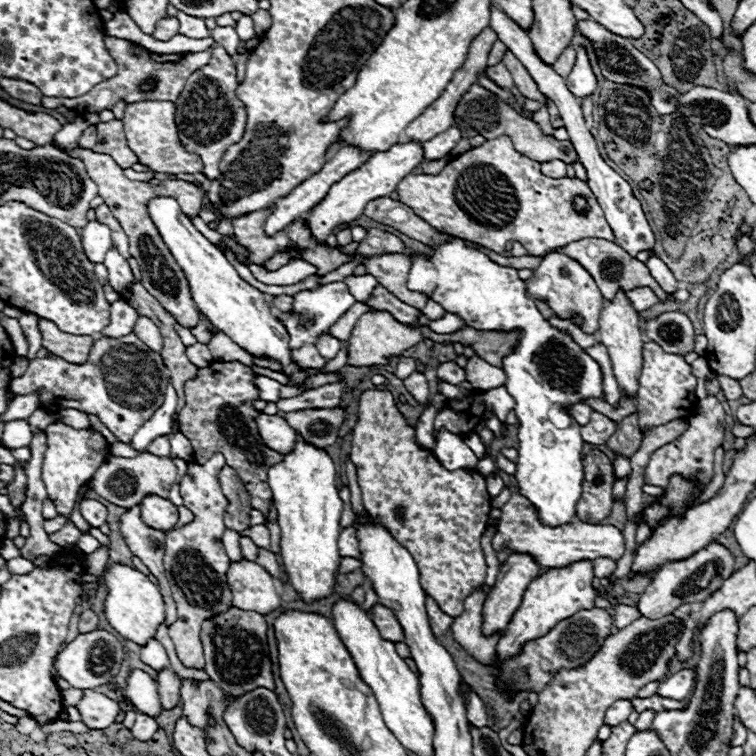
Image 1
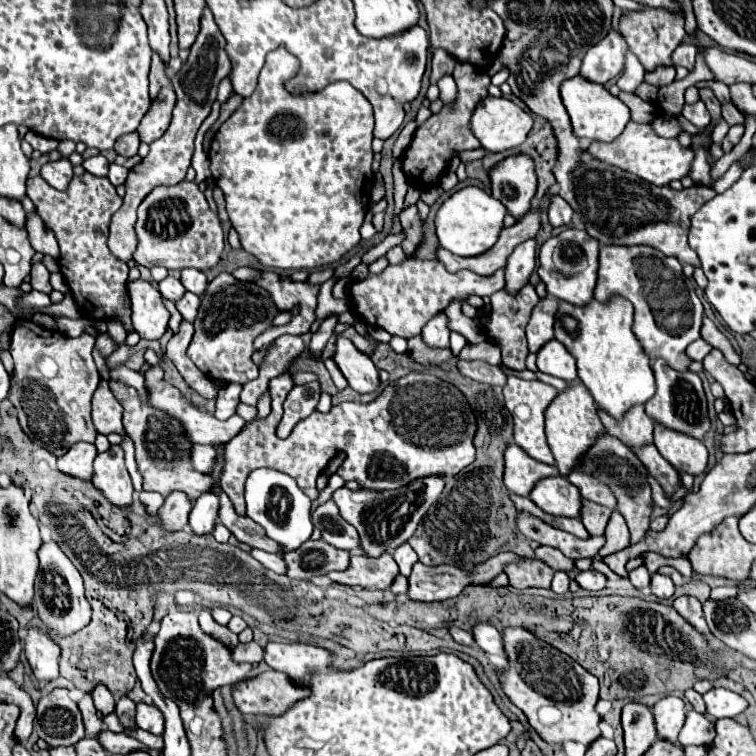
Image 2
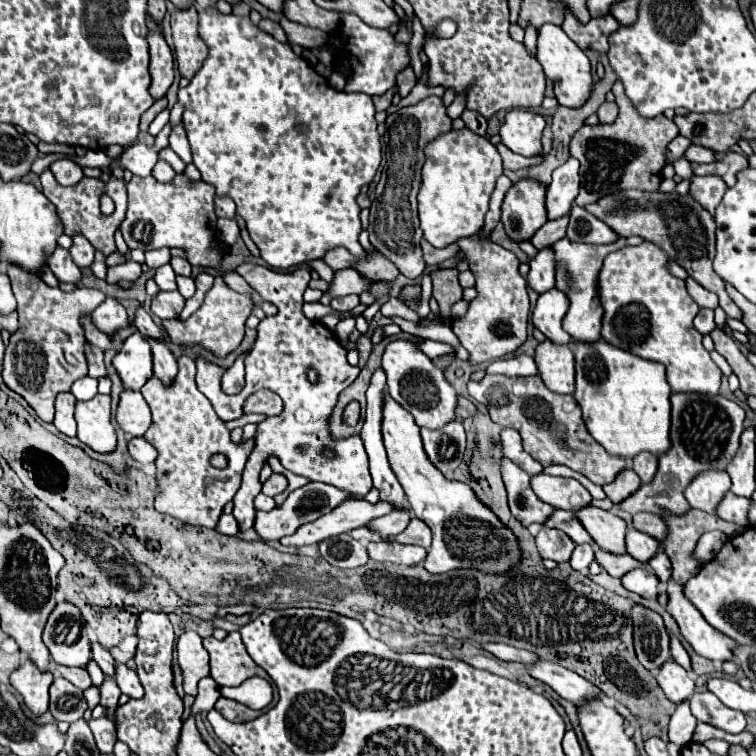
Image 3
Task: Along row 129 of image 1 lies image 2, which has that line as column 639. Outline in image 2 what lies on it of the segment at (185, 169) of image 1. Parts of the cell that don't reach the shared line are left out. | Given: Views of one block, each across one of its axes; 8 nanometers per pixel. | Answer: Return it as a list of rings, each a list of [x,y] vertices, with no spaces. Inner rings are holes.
[[[628,122],[624,132],[612,142],[590,142],[588,154],[600,162],[614,164],[626,172],[632,172],[656,186],[664,186],[670,180],[680,180],[682,176],[686,176],[690,170],[690,162],[694,158],[694,152],[690,148],[682,148],[674,138],[662,138],[650,128],[650,124],[636,122]]]

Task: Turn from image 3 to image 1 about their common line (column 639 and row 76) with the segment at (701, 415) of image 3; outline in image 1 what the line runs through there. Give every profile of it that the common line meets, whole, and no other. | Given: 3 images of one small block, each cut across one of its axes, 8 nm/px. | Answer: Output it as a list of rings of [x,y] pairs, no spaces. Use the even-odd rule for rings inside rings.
[[[498,62],[496,66],[488,66],[486,74],[488,74],[494,82],[498,82],[498,86],[502,86],[502,88],[508,88],[508,90],[510,90],[510,88],[514,86],[512,74],[510,74],[510,70],[504,66],[504,62]]]

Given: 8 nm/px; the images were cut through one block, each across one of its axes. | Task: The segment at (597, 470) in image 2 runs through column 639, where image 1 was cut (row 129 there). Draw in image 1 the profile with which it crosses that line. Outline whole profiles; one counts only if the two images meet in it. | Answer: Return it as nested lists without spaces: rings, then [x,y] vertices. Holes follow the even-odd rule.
[[[472,84],[468,92],[460,98],[456,110],[454,110],[454,126],[462,132],[462,136],[474,138],[474,136],[484,136],[486,140],[498,138],[498,136],[508,136],[514,144],[514,148],[520,154],[526,154],[528,158],[534,158],[536,162],[548,162],[548,160],[562,160],[566,164],[572,164],[578,160],[576,150],[572,142],[568,140],[556,140],[554,136],[548,136],[540,130],[540,126],[524,116],[520,116],[512,106],[508,106],[502,98],[492,94],[490,90],[482,88],[480,84]]]

